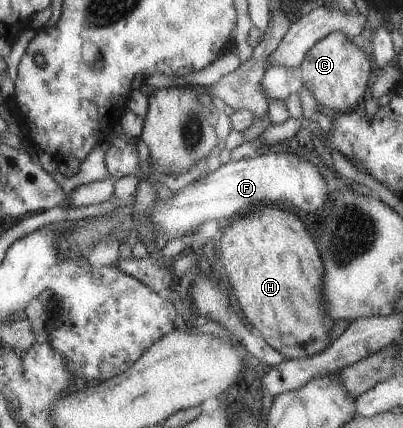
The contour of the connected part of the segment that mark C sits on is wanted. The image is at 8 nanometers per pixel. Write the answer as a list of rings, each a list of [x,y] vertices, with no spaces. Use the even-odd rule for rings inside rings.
[[[340,31],[331,32],[318,39],[310,50],[304,53],[299,68],[302,74],[301,82],[312,93],[319,110],[330,115],[348,113],[354,109],[364,95],[366,85],[369,85],[370,61],[364,55],[364,49],[356,47]]]

